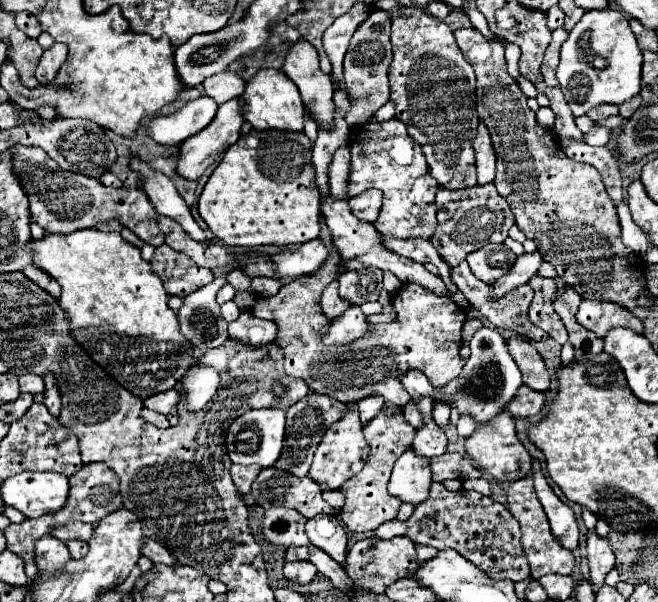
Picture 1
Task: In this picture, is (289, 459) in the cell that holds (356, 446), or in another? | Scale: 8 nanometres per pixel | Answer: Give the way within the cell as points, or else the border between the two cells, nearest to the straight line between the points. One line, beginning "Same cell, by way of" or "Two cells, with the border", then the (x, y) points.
Two cells, with the border (308, 475), (316, 448), (320, 445), (324, 434), (328, 431), (328, 428), (331, 428), (332, 424), (348, 415), (350, 405)

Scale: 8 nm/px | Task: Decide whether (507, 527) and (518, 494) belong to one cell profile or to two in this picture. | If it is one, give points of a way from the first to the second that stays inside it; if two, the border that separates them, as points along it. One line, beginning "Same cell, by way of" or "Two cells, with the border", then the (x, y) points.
Two cells, with the border (508, 507), (508, 510), (510, 510), (512, 516), (514, 516), (514, 518), (519, 522), (522, 546), (530, 567), (531, 576)

